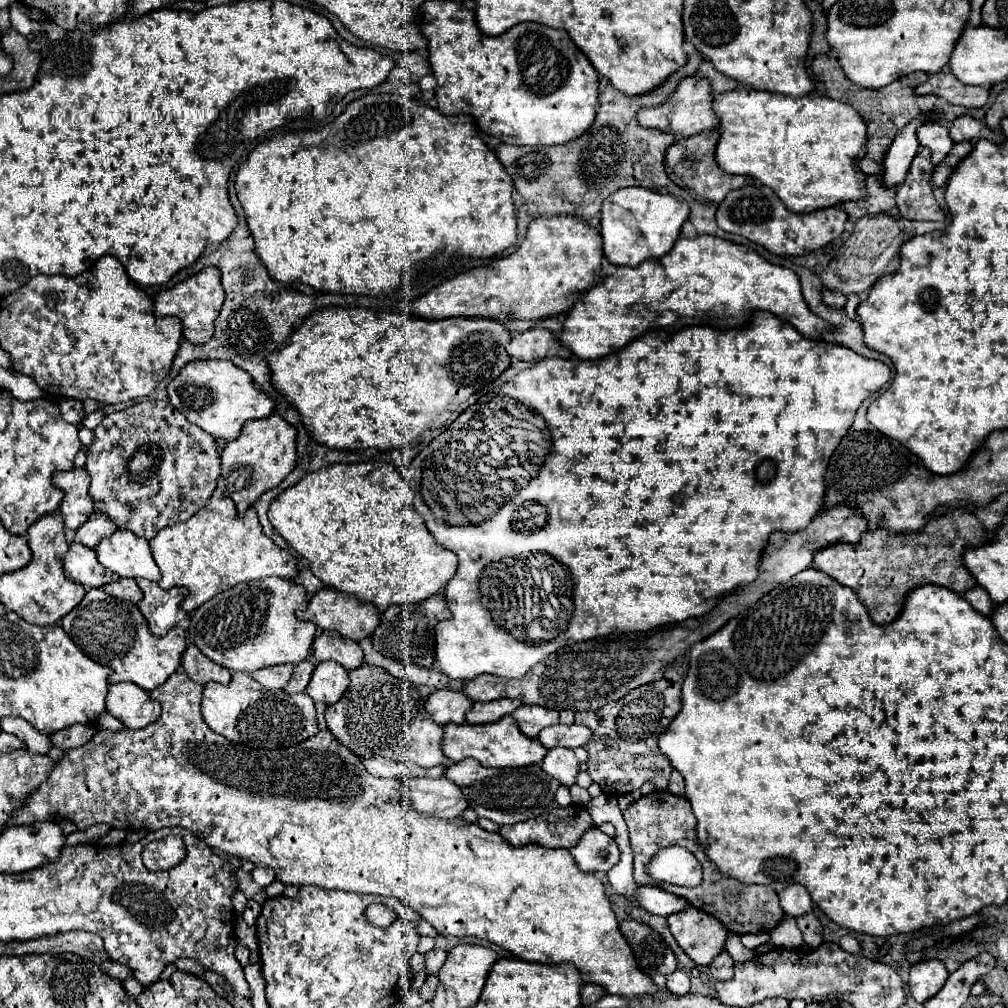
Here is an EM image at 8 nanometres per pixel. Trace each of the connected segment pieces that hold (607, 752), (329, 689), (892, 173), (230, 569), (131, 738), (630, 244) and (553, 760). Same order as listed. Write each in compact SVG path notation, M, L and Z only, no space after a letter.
M687 658L675 660L665 670L661 680L635 688L621 700L609 702L597 712L581 712L575 716L577 724L585 724L593 732L591 740L583 748L589 754L587 772L591 774L593 782L603 788L603 794L629 794L639 790L645 782L663 786L663 790L667 790L669 774L673 768L669 760L661 756L657 740L681 710L681 684L685 680L687 666Z
M317 662L305 692L313 700L333 704L341 698L347 686L349 686L349 676L339 662Z
M917 116L915 120L911 120L909 126L905 126L895 136L891 148L887 150L887 154L883 158L883 186L885 188L893 188L893 186L899 186L905 182L911 160L921 148L919 140L915 136L915 130L923 122L925 122L925 116Z
M211 496L193 518L163 528L151 540L151 550L161 570L159 586L163 590L185 586L189 590L189 596L181 604L187 614L195 612L197 606L205 604L219 592L241 582L263 580L267 576L277 576L283 580L297 578L297 560L263 534L255 508L251 506L245 516L239 518L233 500L225 496Z
M183 670L173 672L165 684L157 686L151 692L151 698L155 702L161 704L161 716L141 728L141 730L99 730L87 744L79 746L79 748L71 748L65 750L63 758L55 764L55 768L51 770L51 774L47 776L45 782L39 784L39 788L25 800L25 804L21 808L17 808L13 812L13 816L9 818L9 822L5 826L21 826L21 824L33 824L33 822L57 822L57 820L71 820L79 832L85 832L91 826L97 824L107 824L111 828L117 830L131 830L131 832L153 832L159 828L167 828L167 826L181 826L187 828L191 832L195 832L211 850L217 852L225 852L231 856L237 856L239 860L249 860L255 866L267 866L273 868L277 874L277 880L285 882L285 884L295 884L295 886L305 886L305 884L313 884L325 890L345 890L345 892L357 892L357 894L377 894L377 896L395 896L397 900L401 900L403 904L411 906L421 918L425 918L439 934L449 934L449 936L477 936L483 940L489 940L493 944L497 944L499 948L515 954L521 960L527 962L541 962L541 964L559 964L559 962L571 962L577 966L583 982L591 982L601 986L605 992L609 994L617 994L623 996L625 1000L633 1000L633 998L653 998L653 1000L667 1000L671 996L675 996L673 992L669 992L667 988L659 988L649 974L645 974L643 970L639 970L635 956L629 948L629 944L625 942L625 936L619 930L619 922L613 914L611 902L605 894L605 886L599 878L595 878L593 874L585 874L581 872L573 858L569 856L569 852L565 848L545 848L539 844L525 844L521 848L513 848L509 842L505 842L497 832L487 832L483 828L479 828L477 824L469 824L463 818L453 818L453 820L437 820L433 816L421 816L419 812L413 812L413 808L409 808L409 800L405 800L405 786L399 780L393 778L375 778L371 776L365 766L361 764L361 760L357 756L353 756L353 752L349 752L329 730L327 732L317 732L315 736L311 736L309 740L291 746L291 748L281 748L281 750L253 750L249 746L243 744L233 744L223 738L221 734L215 734L201 716L199 710L199 700L201 700L201 684L189 680L189 676L185 676Z
M621 188L613 192L601 206L599 234L603 238L605 258L617 266L637 266L647 258L665 256L679 238L679 230L687 216L687 202L671 194L659 194L647 188Z
M551 748L541 762L541 768L549 776L557 778L563 786L573 786L575 776L579 772L579 760L569 748Z

